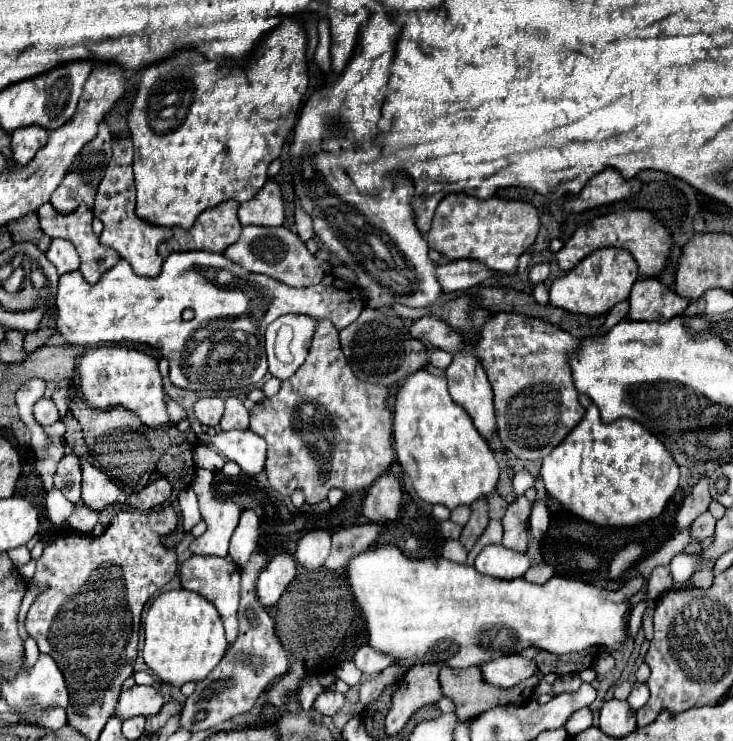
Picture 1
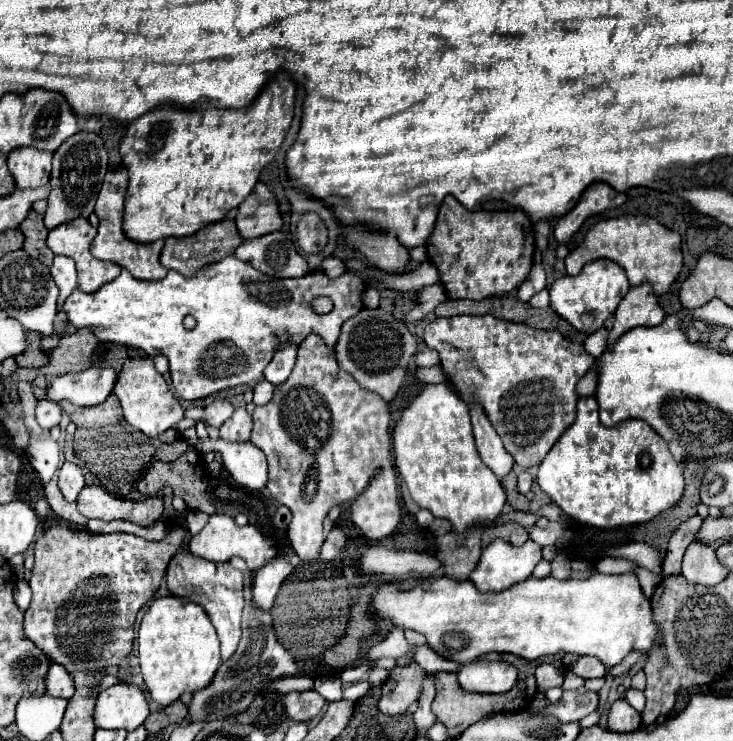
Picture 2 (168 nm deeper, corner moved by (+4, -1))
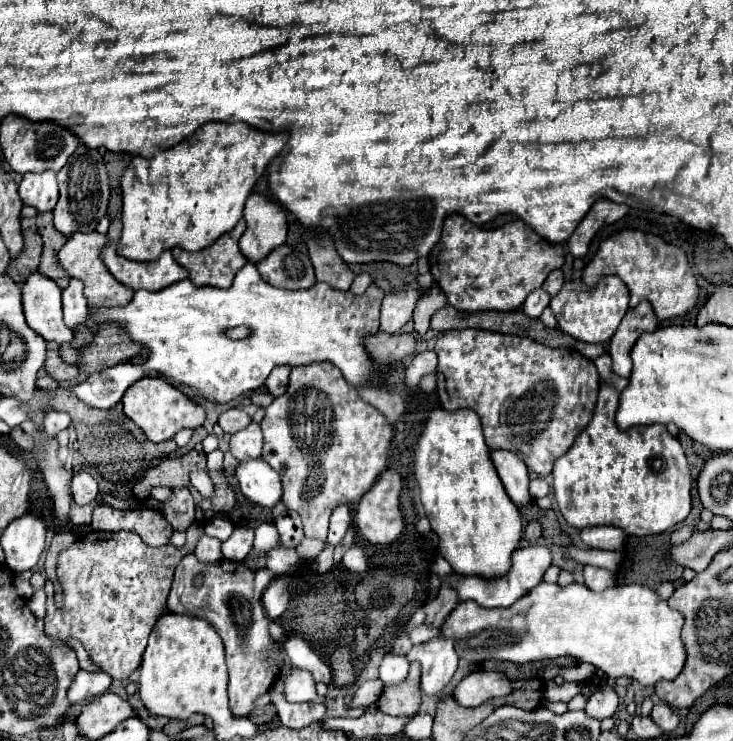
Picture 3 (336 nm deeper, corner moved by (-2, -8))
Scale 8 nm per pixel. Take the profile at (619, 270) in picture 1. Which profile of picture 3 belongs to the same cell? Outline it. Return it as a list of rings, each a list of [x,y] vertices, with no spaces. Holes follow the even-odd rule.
[[[604,275],[594,287],[584,287],[578,283],[564,285],[560,293],[552,297],[550,309],[558,319],[558,327],[574,339],[586,343],[608,343],[628,311],[628,299],[630,295],[626,283],[616,275]]]

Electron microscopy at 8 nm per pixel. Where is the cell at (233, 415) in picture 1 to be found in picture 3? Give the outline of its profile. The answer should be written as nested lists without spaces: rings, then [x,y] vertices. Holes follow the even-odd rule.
[[[250,423],[246,429],[230,437],[230,453],[238,461],[258,459],[262,455],[262,429],[258,423]]]

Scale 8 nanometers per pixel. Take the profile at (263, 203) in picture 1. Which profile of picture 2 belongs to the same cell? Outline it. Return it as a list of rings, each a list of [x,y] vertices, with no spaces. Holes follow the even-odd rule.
[[[258,182],[250,196],[238,206],[236,228],[244,240],[260,238],[282,228],[276,198],[262,182]]]

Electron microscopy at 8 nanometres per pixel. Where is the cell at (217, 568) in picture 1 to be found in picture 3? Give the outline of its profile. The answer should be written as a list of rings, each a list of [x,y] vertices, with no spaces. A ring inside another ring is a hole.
[[[186,555],[174,573],[174,583],[168,595],[168,609],[172,613],[186,613],[200,619],[206,619],[222,637],[226,647],[226,663],[228,663],[228,697],[230,709],[238,717],[246,717],[254,709],[254,699],[270,689],[274,679],[278,677],[278,669],[262,663],[262,653],[270,647],[272,637],[268,635],[268,623],[272,621],[262,603],[254,599],[254,571],[250,571],[242,563],[220,561],[212,565],[204,565],[194,559],[194,555]],[[204,573],[204,583],[200,587],[192,585],[194,575]]]

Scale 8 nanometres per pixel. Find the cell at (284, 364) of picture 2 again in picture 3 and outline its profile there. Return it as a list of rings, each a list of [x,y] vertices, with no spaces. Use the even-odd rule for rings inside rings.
[[[274,367],[274,371],[268,375],[268,379],[266,379],[266,389],[268,389],[274,397],[286,393],[288,379],[290,379],[290,371],[292,371],[292,367]]]

